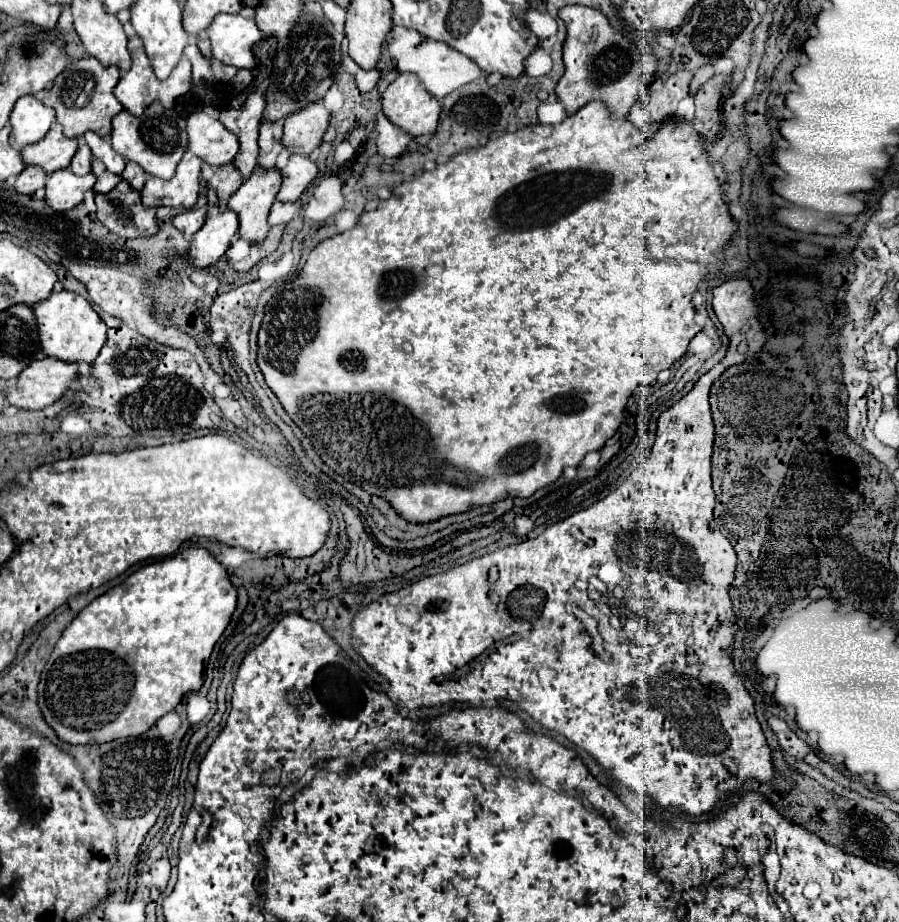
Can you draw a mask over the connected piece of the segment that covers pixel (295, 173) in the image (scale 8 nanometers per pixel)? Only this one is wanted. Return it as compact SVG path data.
M292 154L280 172L284 182L276 198L282 202L296 202L308 184L318 176L318 166L304 154Z

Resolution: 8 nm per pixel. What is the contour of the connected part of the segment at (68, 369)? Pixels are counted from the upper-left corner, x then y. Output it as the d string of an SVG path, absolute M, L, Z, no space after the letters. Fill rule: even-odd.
M40 358L22 370L14 386L6 390L8 404L22 410L42 410L60 400L78 378L78 364L56 358Z

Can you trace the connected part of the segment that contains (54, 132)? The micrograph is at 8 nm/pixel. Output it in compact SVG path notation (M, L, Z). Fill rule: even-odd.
M56 122L52 130L36 146L26 146L20 154L24 164L38 164L48 174L52 174L60 168L68 168L76 150L78 140L64 136L62 126Z

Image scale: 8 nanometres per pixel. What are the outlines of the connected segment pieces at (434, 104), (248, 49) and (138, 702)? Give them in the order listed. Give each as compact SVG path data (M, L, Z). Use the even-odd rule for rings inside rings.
M404 72L384 90L382 112L402 130L422 136L436 130L440 102L420 86L416 74Z
M218 14L208 26L208 36L212 42L212 54L222 64L232 64L246 70L254 70L258 66L252 48L262 40L262 32L254 18L244 18L240 14Z
M186 548L186 550L182 550L180 554L176 554L168 560L160 560L160 562L152 562L148 566L142 566L140 570L130 574L128 580L110 588L106 594L98 596L96 600L92 600L70 622L70 626L62 632L60 640L56 642L56 646L54 646L54 650L52 650L48 662L46 662L46 668L42 672L40 684L38 684L38 704L40 704L40 710L46 718L46 722L56 730L60 740L70 742L70 744L100 744L100 742L110 742L110 740L116 740L116 738L144 734L146 730L150 730L156 724L158 718L172 712L176 708L176 704L182 700L184 694L200 690L200 686L204 684L204 676L202 676L204 660L210 658L214 644L218 642L218 638L224 634L226 626L230 624L230 618L236 610L236 602L238 602L238 590L230 582L228 570L206 548Z

